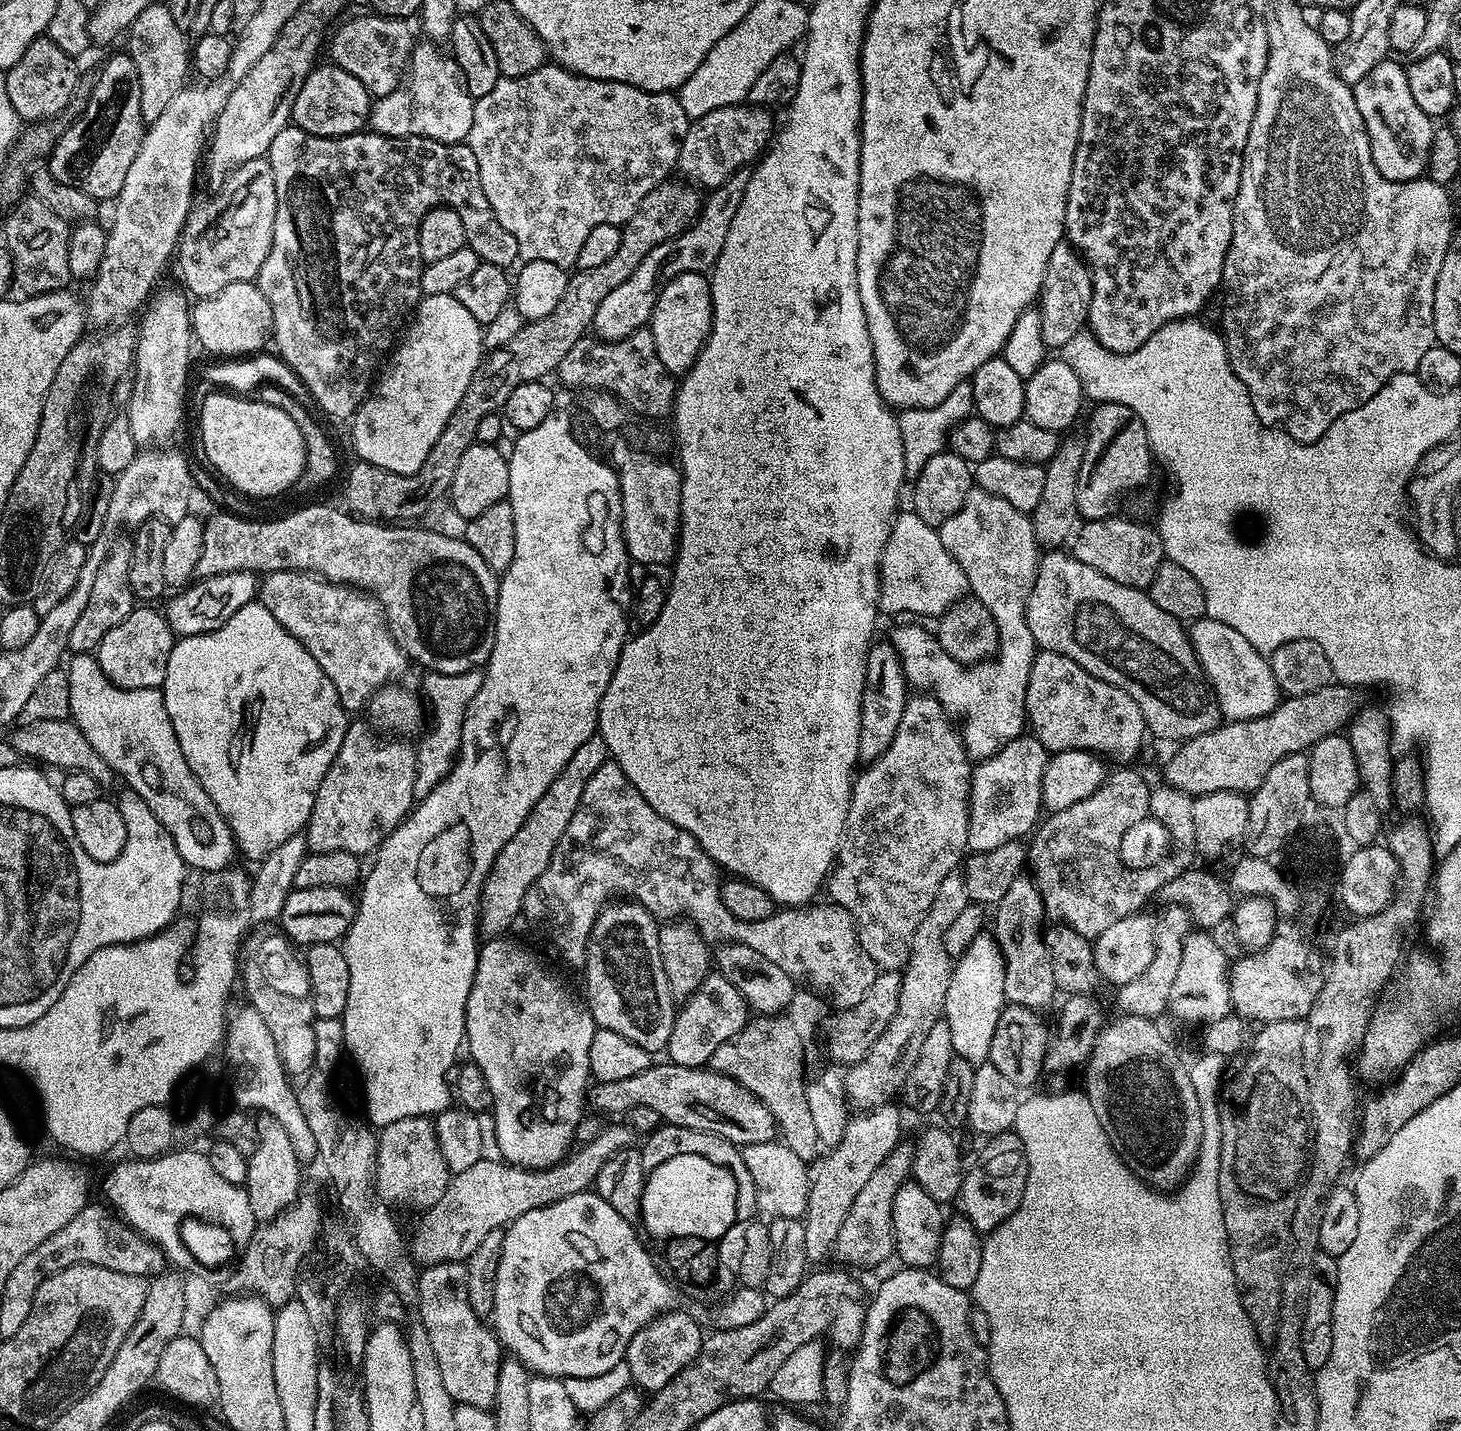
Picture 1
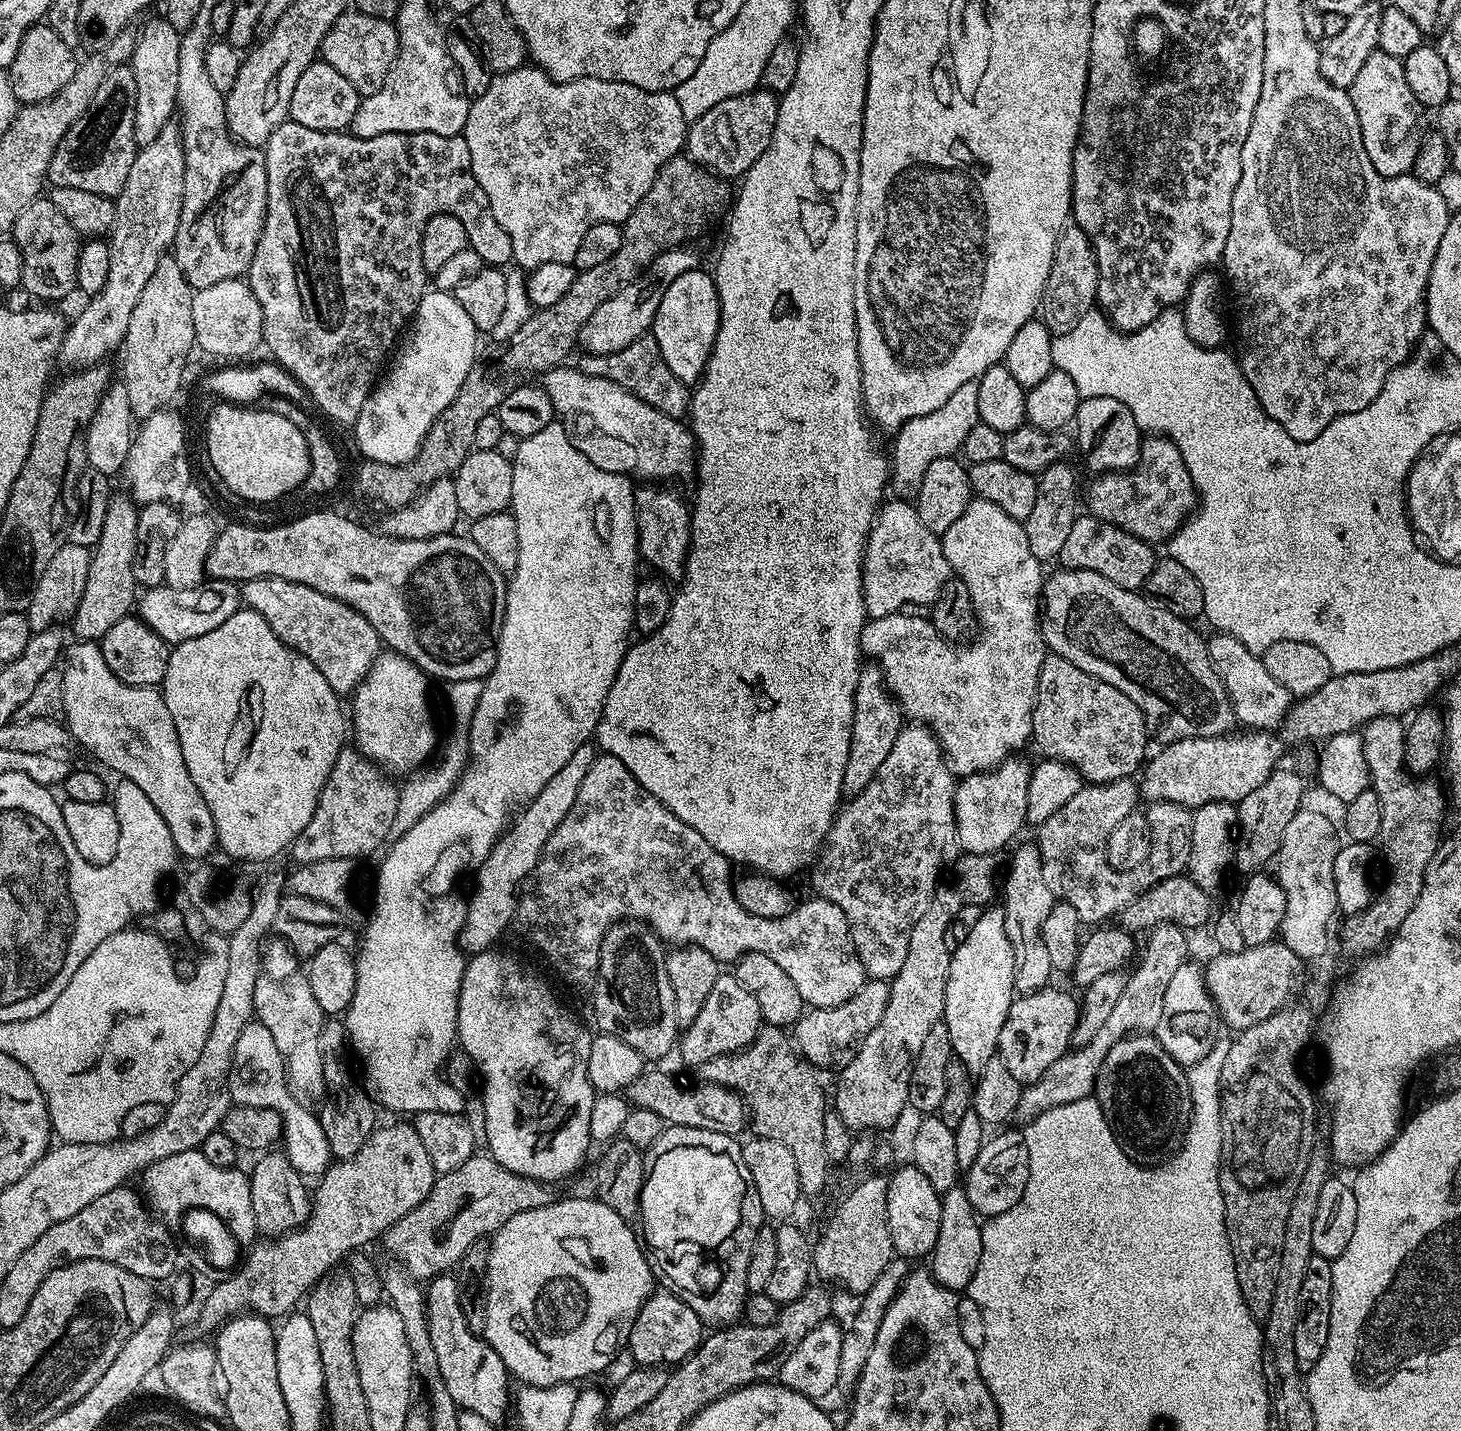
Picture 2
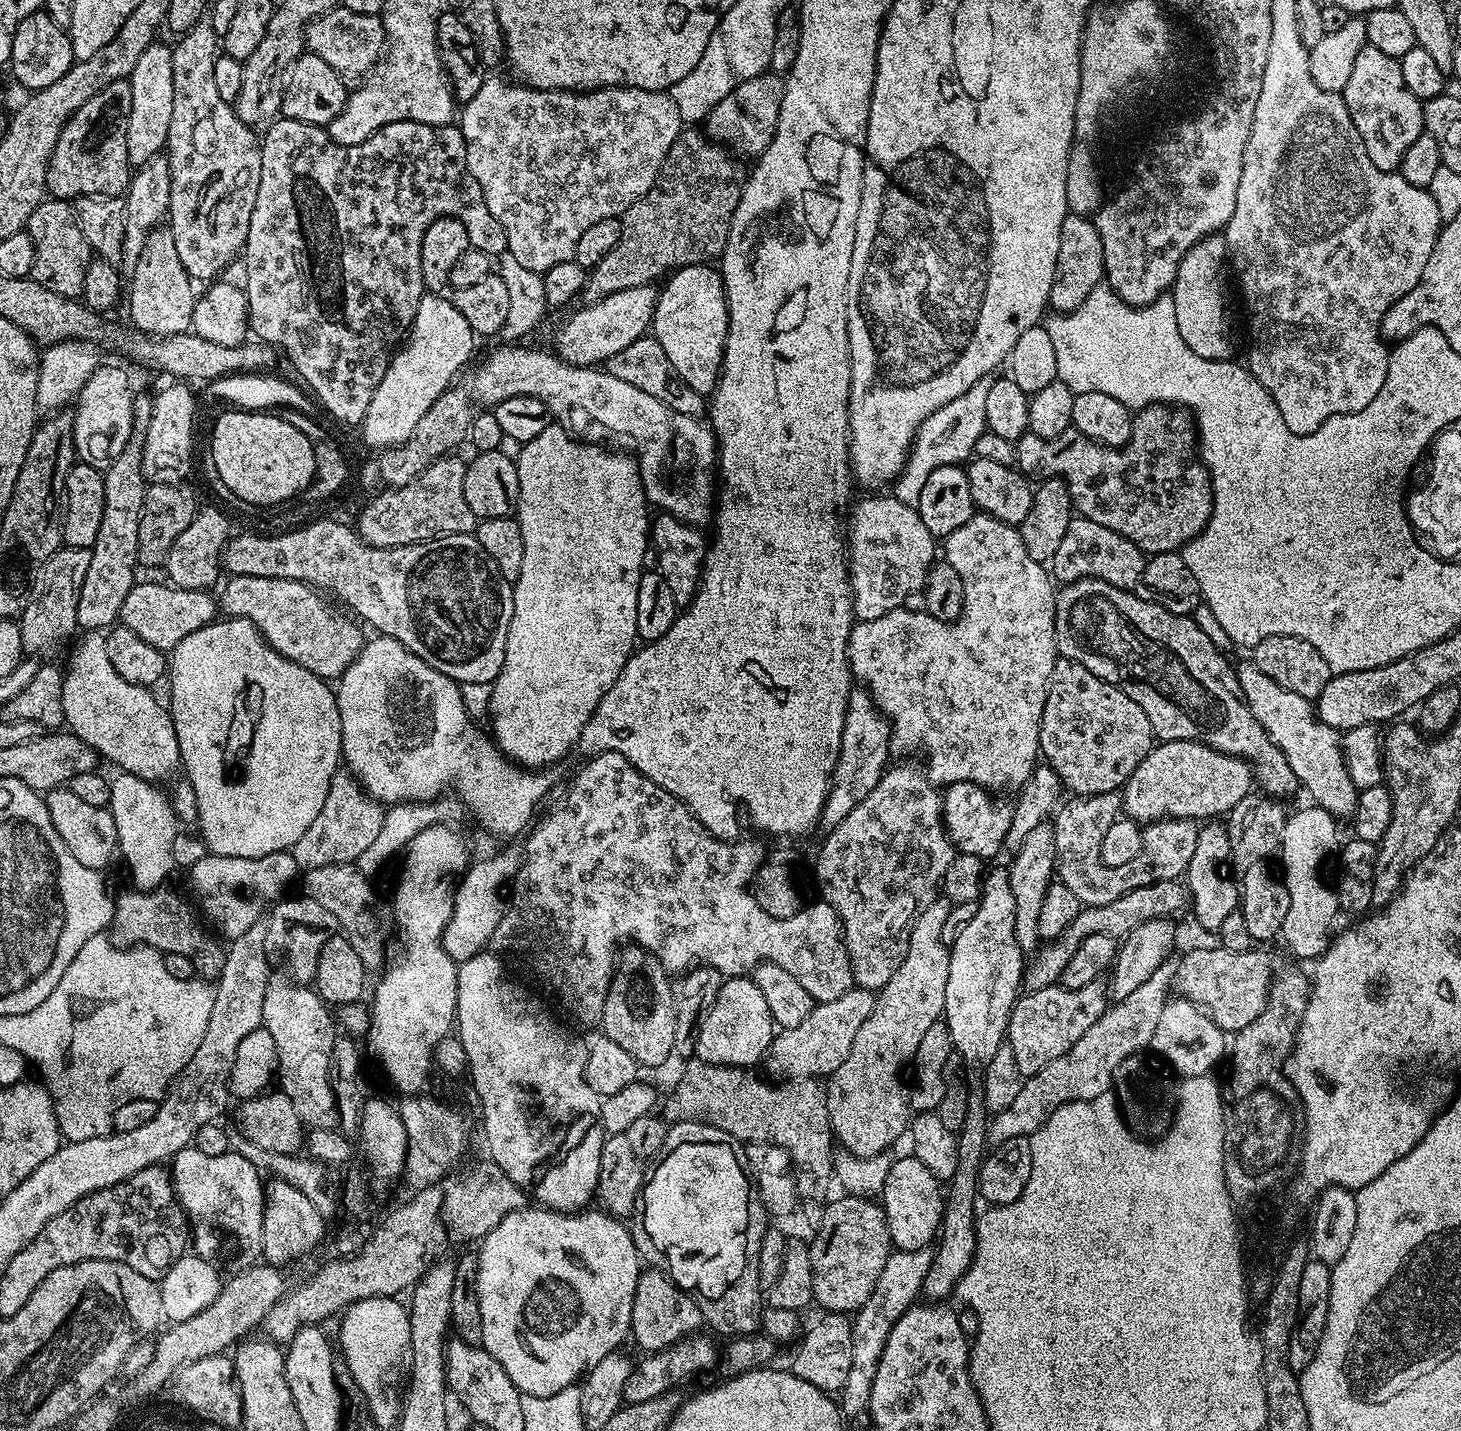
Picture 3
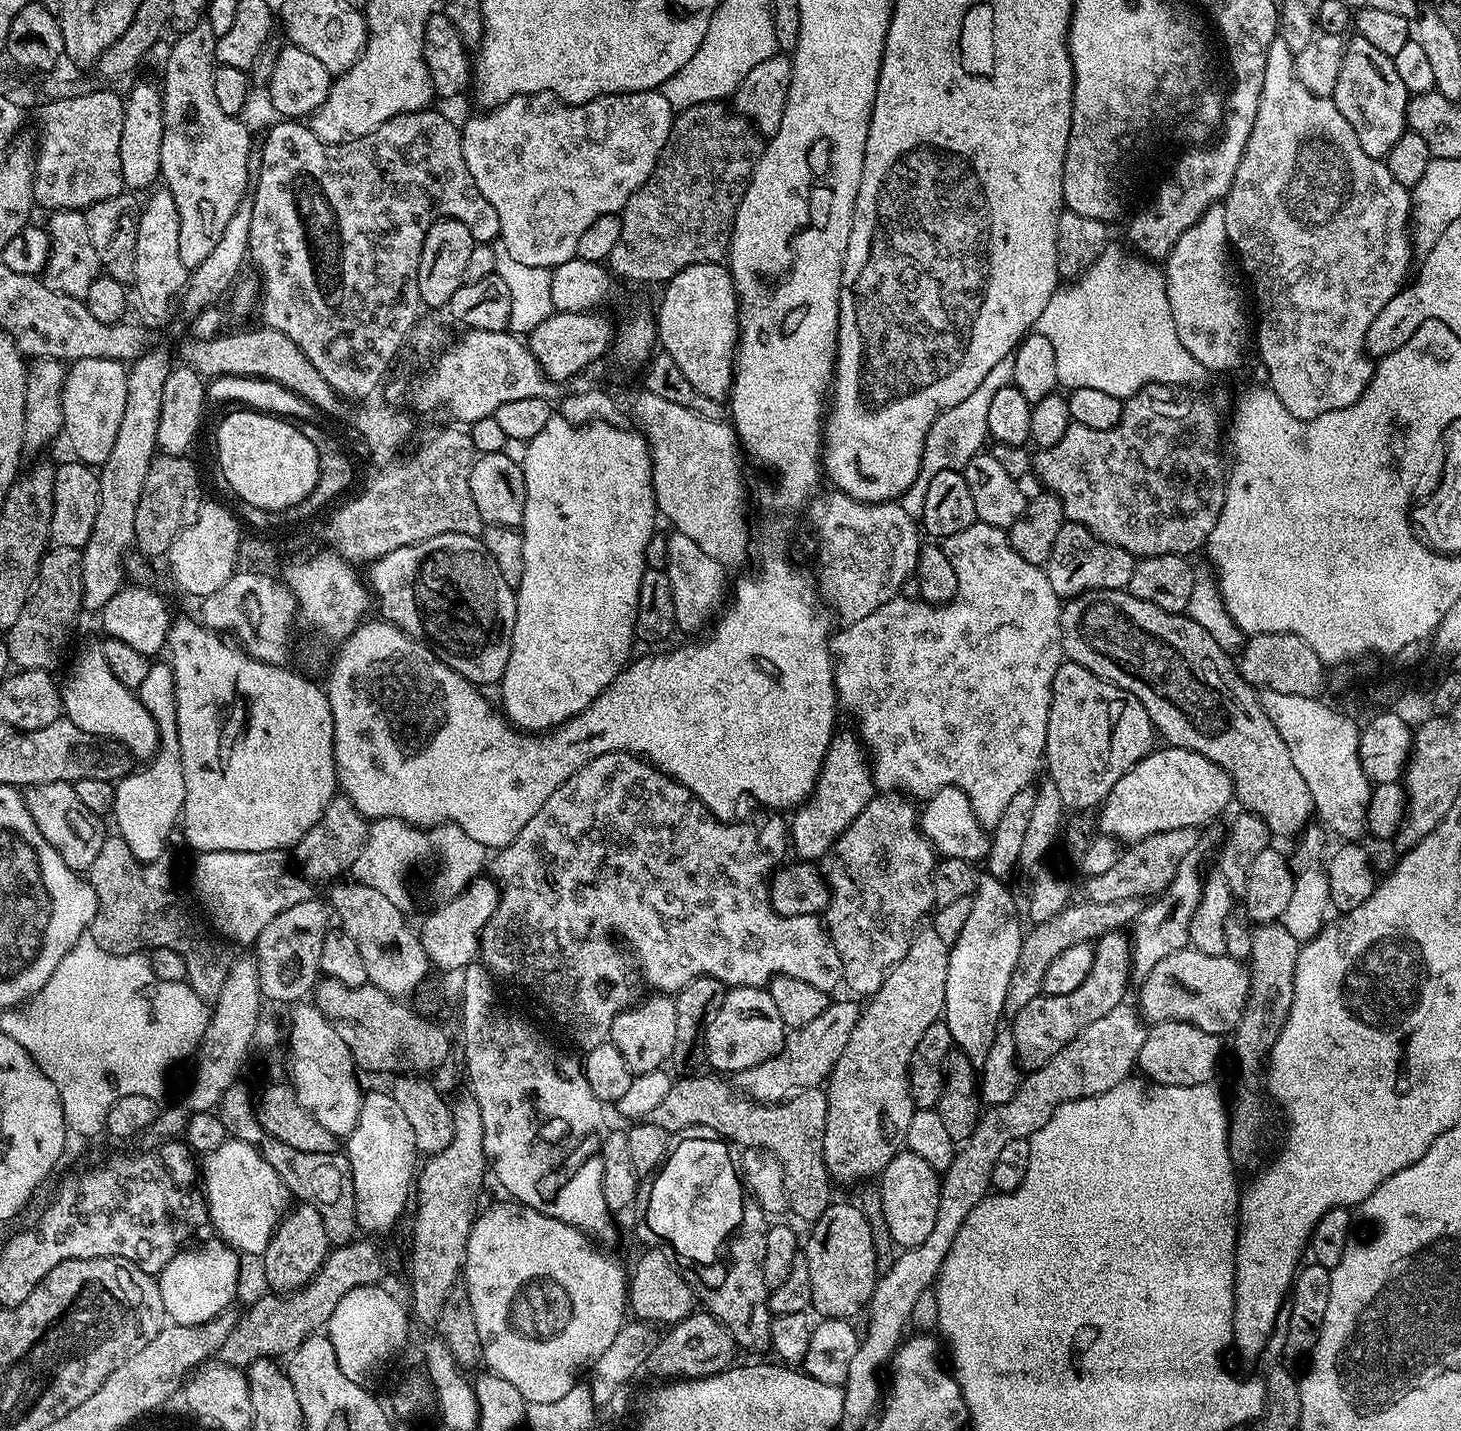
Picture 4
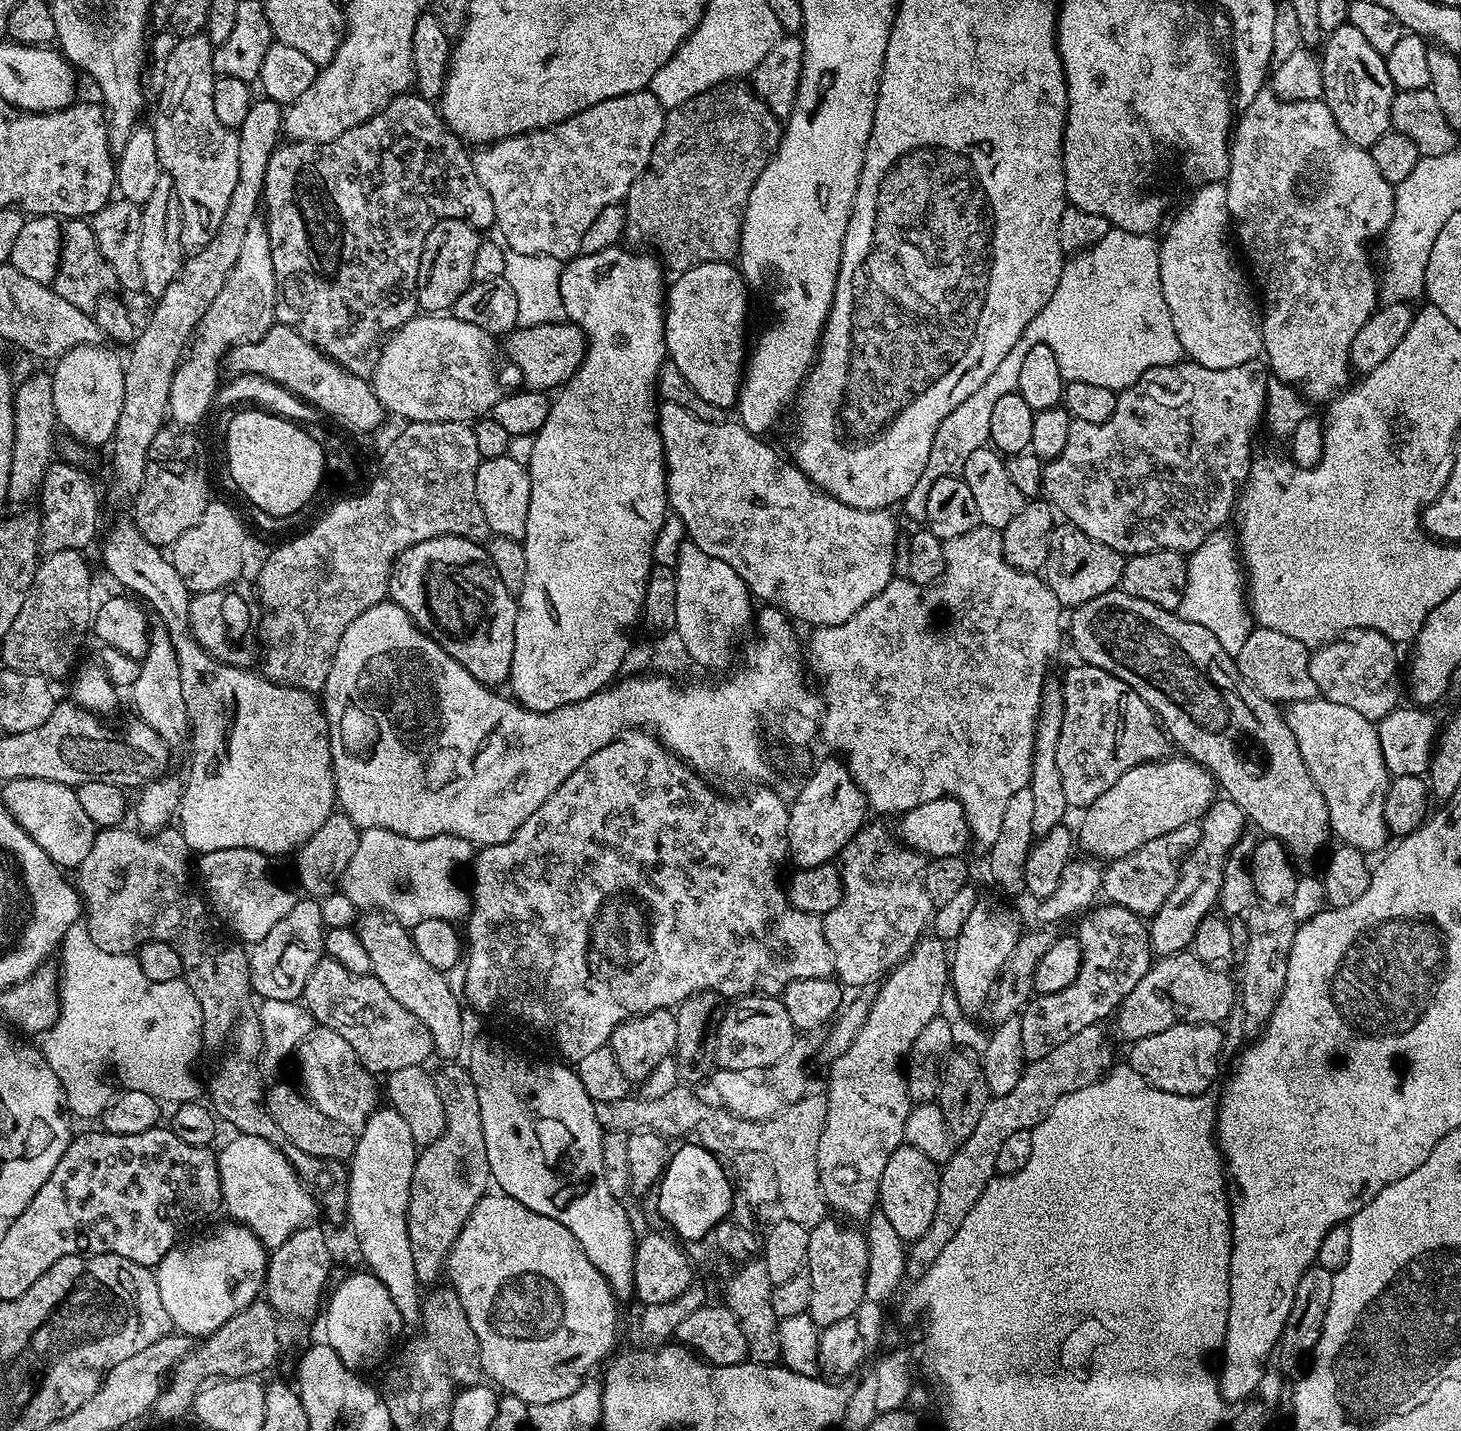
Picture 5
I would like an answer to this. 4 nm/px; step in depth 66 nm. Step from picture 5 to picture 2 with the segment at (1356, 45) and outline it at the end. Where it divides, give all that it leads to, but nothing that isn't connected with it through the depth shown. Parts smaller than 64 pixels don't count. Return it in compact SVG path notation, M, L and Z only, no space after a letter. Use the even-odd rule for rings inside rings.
M1374 51L1362 65L1358 78L1347 88L1347 94L1354 102L1354 114L1358 114L1361 122L1368 120L1392 120L1392 140L1365 139L1366 154L1370 162L1374 162L1374 170L1383 176L1407 176L1414 166L1414 158L1418 158L1418 150L1426 135L1422 109L1416 103L1414 94L1410 94L1410 86L1406 83L1406 70L1403 59L1394 54Z

